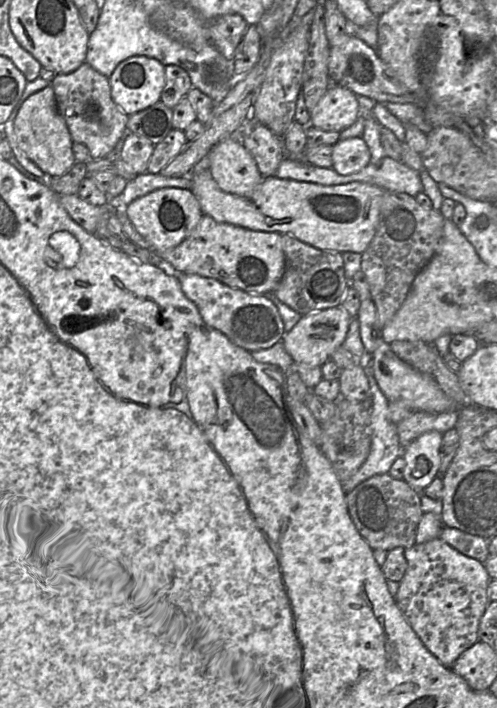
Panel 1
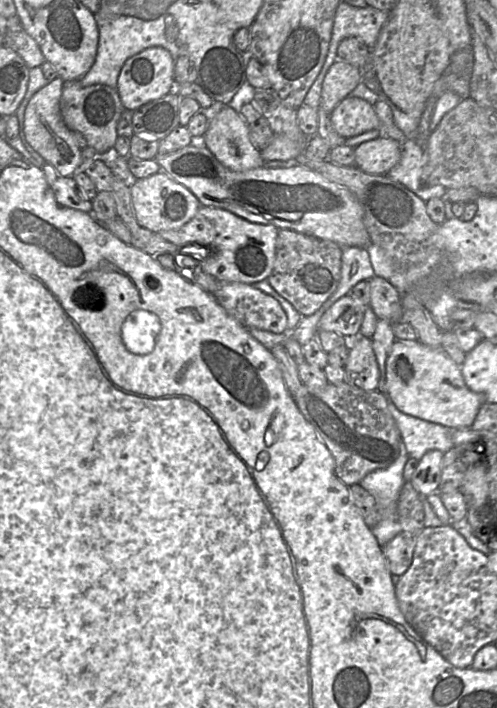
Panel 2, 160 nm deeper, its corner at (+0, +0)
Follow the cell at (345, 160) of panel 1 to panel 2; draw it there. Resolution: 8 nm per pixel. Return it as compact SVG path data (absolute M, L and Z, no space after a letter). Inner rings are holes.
M387 137L361 143L354 148L355 166L368 174L386 175L400 160L401 144Z

